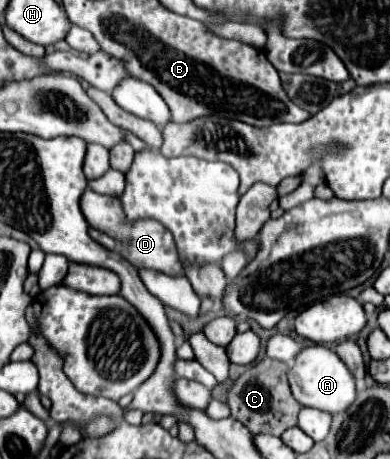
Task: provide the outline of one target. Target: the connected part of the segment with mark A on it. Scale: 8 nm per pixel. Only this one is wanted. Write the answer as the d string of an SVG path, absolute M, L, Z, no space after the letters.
M312 345L302 349L296 357L296 365L288 373L288 381L292 387L294 399L304 407L314 407L334 415L336 411L344 411L344 407L350 407L356 401L354 375L348 371L342 359L324 345Z

